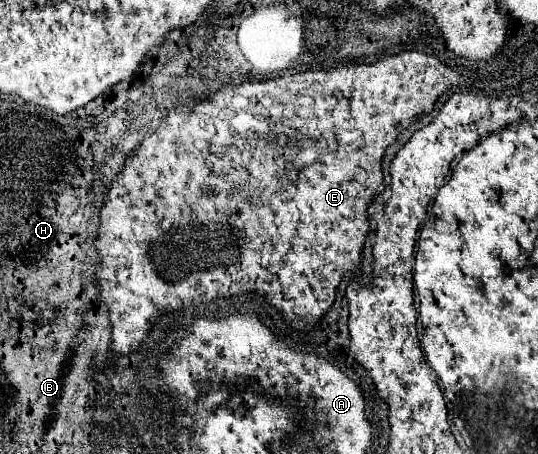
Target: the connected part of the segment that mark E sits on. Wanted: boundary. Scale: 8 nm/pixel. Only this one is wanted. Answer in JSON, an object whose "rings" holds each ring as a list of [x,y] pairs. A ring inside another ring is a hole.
{"rings":[[[409,50],[397,56],[387,56],[383,62],[363,64],[363,66],[347,66],[347,68],[333,68],[333,70],[311,70],[293,76],[277,76],[265,82],[245,82],[239,86],[221,86],[209,100],[193,100],[187,98],[169,112],[161,126],[153,134],[149,134],[141,146],[129,156],[125,168],[113,180],[105,204],[101,208],[101,228],[95,248],[99,250],[101,266],[97,270],[97,282],[101,288],[101,302],[109,308],[109,318],[113,324],[113,356],[129,354],[131,350],[143,350],[143,336],[153,326],[155,316],[165,310],[179,310],[189,304],[203,304],[213,298],[233,296],[239,292],[259,292],[263,294],[277,310],[285,314],[285,318],[297,326],[311,330],[313,324],[331,308],[335,298],[335,288],[343,280],[347,272],[359,270],[361,264],[361,248],[367,236],[367,206],[377,192],[384,190],[383,176],[381,176],[381,156],[395,138],[397,138],[397,124],[409,126],[415,122],[417,116],[429,114],[439,97],[455,82],[459,82],[459,74],[445,66],[431,54]],[[259,174],[259,182],[247,182],[249,176]]]}

